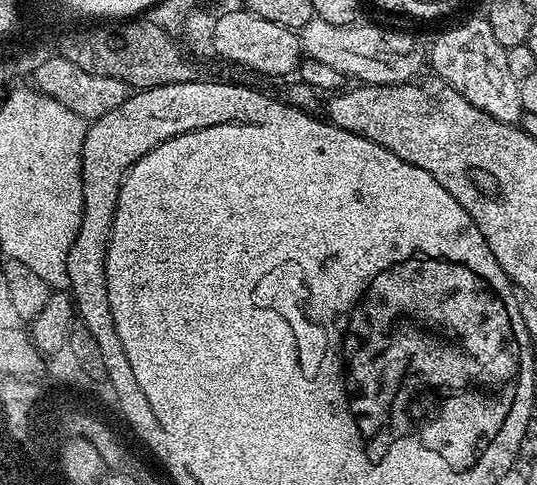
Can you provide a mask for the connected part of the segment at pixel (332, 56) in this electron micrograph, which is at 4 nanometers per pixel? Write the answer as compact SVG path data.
M317 18L309 20L300 29L302 51L316 62L324 62L324 66L332 66L339 76L364 84L408 84L419 75L422 64L424 68L424 52L410 36L402 32L393 32L390 28L381 28L378 24L362 24L355 22L348 26L332 26L332 22L324 22Z

